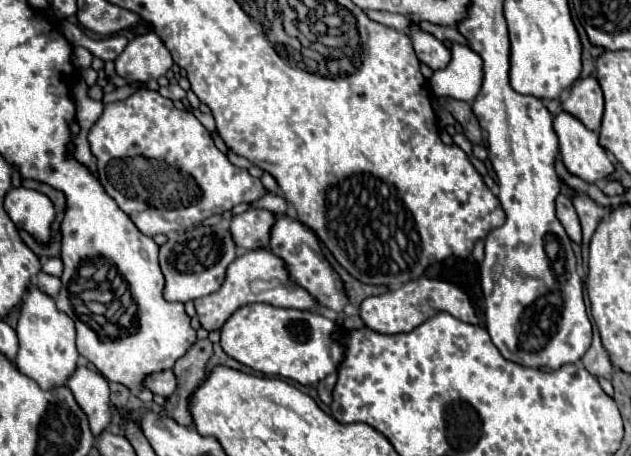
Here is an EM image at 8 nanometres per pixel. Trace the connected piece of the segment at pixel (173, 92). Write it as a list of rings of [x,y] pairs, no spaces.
[[[169,84],[166,87],[160,87],[158,92],[172,101],[182,100],[186,98],[187,92],[182,89],[178,84]]]

